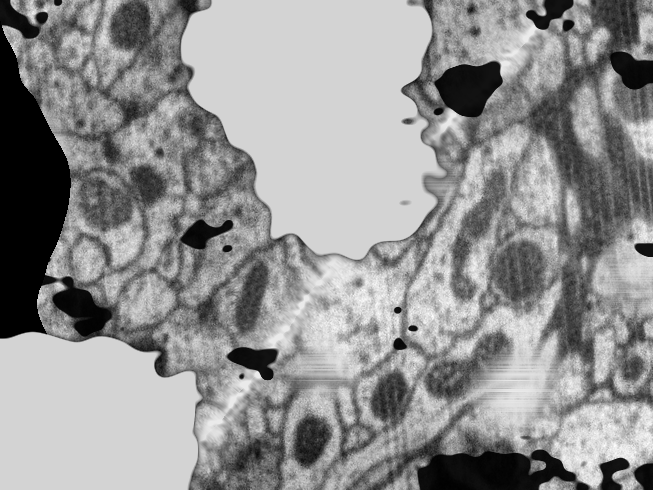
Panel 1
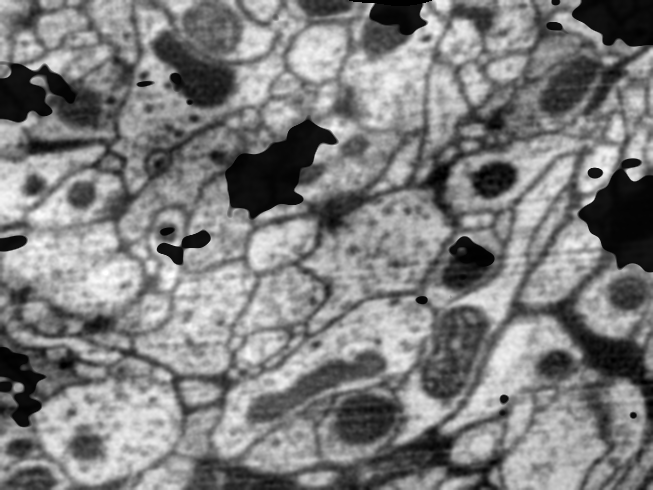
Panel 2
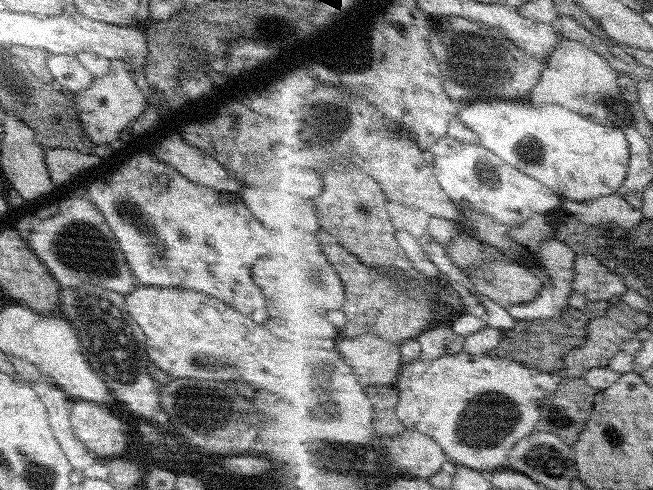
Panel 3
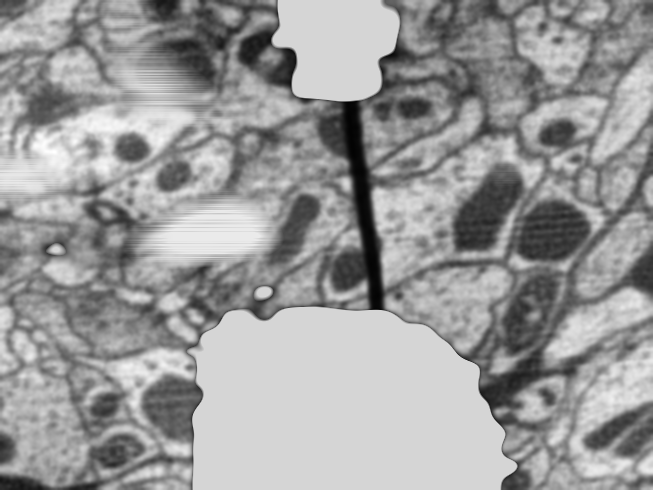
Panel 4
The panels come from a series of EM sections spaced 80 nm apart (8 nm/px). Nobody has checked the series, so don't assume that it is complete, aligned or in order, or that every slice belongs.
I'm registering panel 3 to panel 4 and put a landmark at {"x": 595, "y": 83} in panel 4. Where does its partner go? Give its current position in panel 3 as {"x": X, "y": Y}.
{"x": 62, "y": 140}

